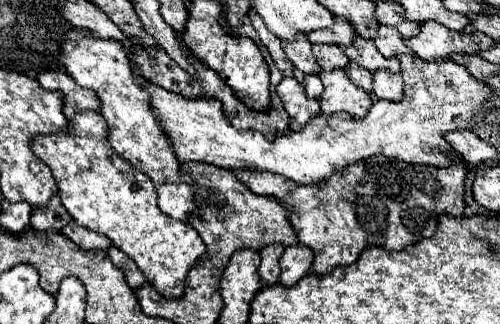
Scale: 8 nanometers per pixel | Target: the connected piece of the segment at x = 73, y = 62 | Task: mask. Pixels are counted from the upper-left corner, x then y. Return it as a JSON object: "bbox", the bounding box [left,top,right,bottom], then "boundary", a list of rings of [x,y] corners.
{"bbox":[61,29,195,221],"boundary":[[[73,29],[61,37],[61,61],[77,85],[91,87],[97,93],[101,101],[99,113],[107,121],[107,139],[113,151],[129,161],[135,169],[151,177],[159,195],[157,205],[165,215],[187,221],[187,215],[195,209],[193,181],[179,169],[179,161],[171,149],[171,143],[151,113],[149,93],[141,87],[139,79],[133,77],[125,47],[115,39],[95,39],[89,31]]]}

